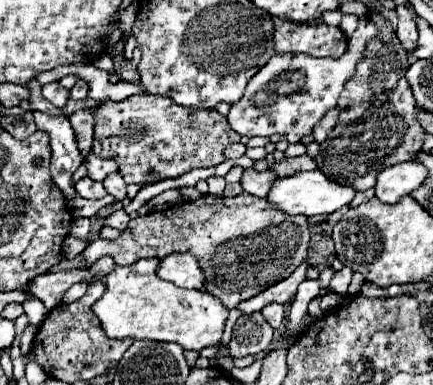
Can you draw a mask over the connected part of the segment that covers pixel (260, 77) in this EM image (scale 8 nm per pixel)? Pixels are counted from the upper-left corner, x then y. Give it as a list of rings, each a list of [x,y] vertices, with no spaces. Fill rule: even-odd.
[[[363,17],[359,27],[351,35],[351,47],[339,59],[331,57],[309,57],[305,53],[287,53],[275,55],[249,83],[243,97],[231,105],[227,115],[229,125],[239,135],[255,137],[265,135],[271,137],[275,133],[283,135],[287,143],[299,143],[305,135],[311,135],[313,127],[323,119],[323,115],[337,105],[339,93],[345,83],[351,79],[361,55],[365,53],[365,45],[369,39],[377,35],[377,25]]]

